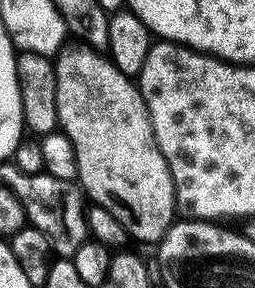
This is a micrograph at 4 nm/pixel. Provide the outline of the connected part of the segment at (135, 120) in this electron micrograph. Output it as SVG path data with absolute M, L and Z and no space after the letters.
M70 45L62 46L53 59L53 68L55 69L55 101L57 102L57 121L60 130L65 132L65 135L73 142L75 149L75 165L77 166L76 182L79 184L82 192L96 206L107 209L107 213L111 213L111 217L115 217L115 221L119 221L123 225L126 236L130 240L138 239L141 243L150 243L156 245L165 238L169 228L175 222L173 216L173 206L179 202L179 196L173 186L173 178L171 177L171 169L167 165L167 161L163 157L163 153L159 149L159 145L155 141L155 133L151 125L151 117L147 105L141 96L141 88L130 76L120 74L113 60L108 54L95 51L88 45L75 45L79 47L69 47Z

